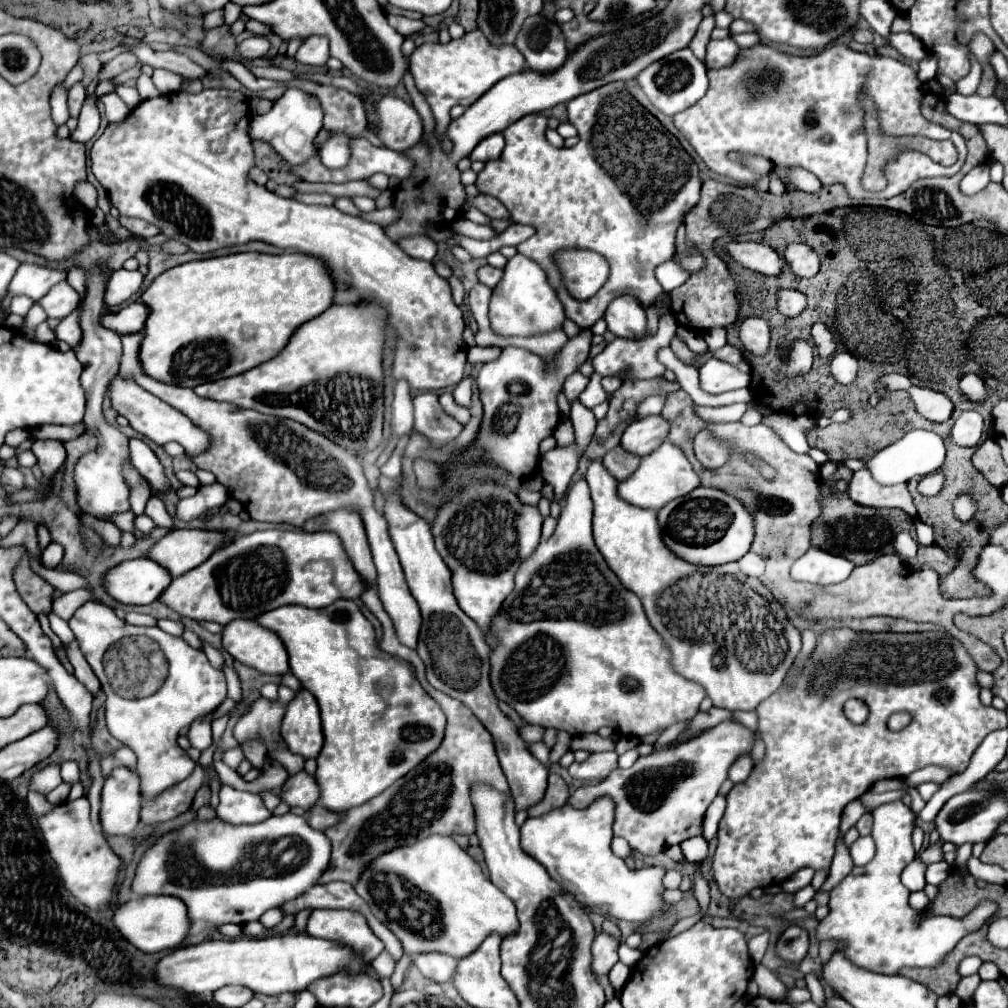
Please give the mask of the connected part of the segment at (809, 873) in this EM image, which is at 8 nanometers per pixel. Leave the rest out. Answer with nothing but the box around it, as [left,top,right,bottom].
[781,868,815,892]

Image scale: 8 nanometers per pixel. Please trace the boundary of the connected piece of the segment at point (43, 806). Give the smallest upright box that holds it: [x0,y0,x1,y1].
[27,792,53,814]

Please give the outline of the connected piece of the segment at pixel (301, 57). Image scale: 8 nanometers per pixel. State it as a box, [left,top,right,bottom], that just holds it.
[295,36,329,66]

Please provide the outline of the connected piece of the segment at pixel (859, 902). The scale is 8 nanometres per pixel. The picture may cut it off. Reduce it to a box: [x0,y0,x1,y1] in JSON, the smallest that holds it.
[817,800,999,974]

